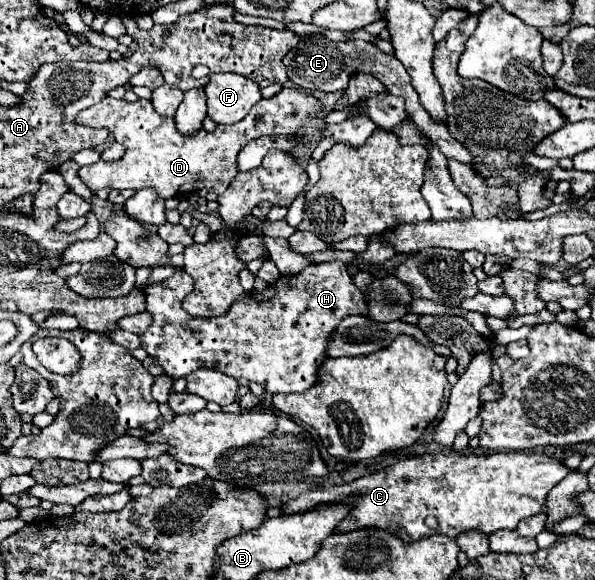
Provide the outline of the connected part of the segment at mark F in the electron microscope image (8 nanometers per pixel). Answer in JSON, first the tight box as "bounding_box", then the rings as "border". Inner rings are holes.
{"bounding_box":[204,73,262,125],"border":[[[236,73],[210,75],[210,83],[204,91],[208,117],[218,125],[238,123],[248,115],[252,105],[262,99],[260,87]]]}

